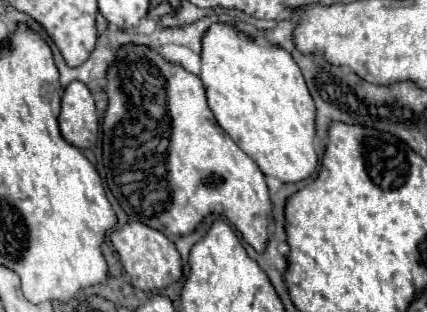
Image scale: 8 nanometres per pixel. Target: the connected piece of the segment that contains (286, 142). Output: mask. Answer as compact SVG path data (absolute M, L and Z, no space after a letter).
M212 24L210 32L206 32L202 38L200 78L206 88L208 106L214 112L218 124L260 166L266 176L274 176L284 184L294 184L314 174L318 166L318 154L314 150L316 106L298 64L294 64L286 50L272 44L258 46L248 34L236 32L232 24Z

